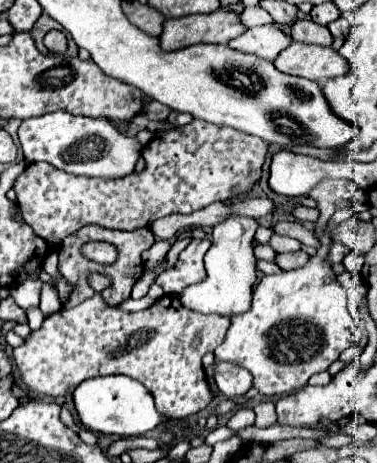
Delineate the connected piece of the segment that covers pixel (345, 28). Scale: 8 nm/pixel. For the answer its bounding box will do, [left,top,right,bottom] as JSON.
[327,16,349,38]

